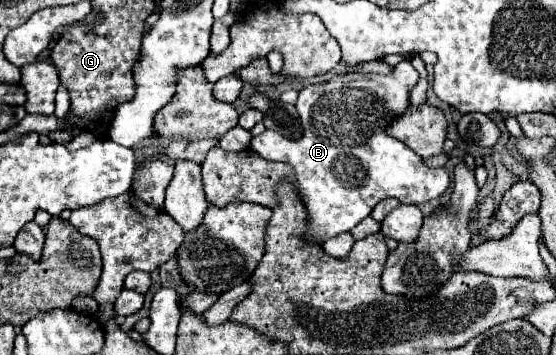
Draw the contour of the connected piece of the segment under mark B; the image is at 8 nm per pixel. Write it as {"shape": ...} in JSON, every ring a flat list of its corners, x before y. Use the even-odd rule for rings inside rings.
{"shape":[[410,61,398,64,394,73,378,75,378,73,338,73,326,83,308,85,300,91,296,101,298,115,302,119,302,137,286,139,276,131,264,131,262,135,252,139,252,149,260,153,268,161,286,161,294,167,300,193,304,195,304,203,312,217,314,239,324,241,328,237,350,231,362,219,366,219,378,201,394,197,404,205,418,205,430,199,440,197,450,187,450,175,446,169,430,169,424,161,414,155,404,143,386,135,386,127,392,119,406,111,410,105,408,91,417,83,417,71]]}

